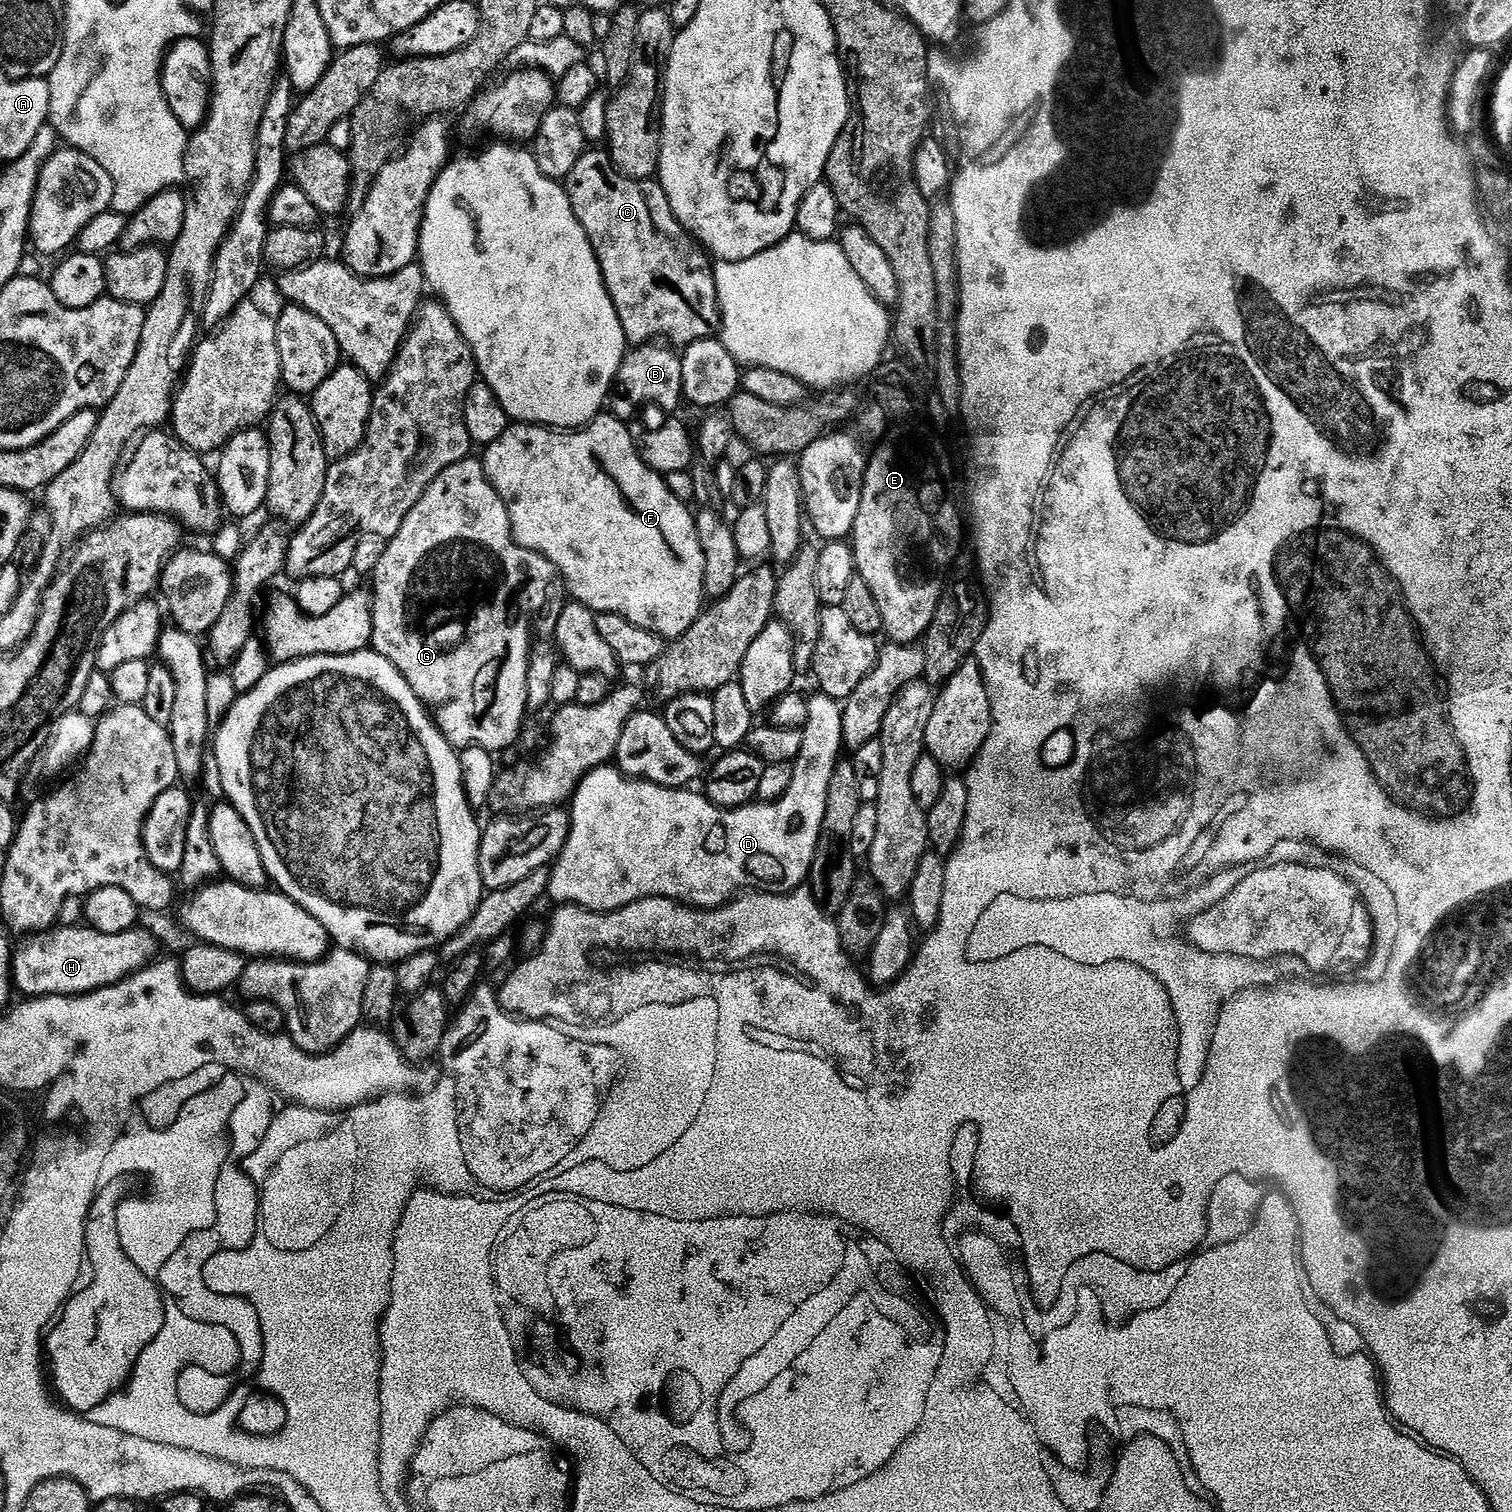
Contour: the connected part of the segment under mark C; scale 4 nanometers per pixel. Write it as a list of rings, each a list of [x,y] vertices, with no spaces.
[[[588,150],[582,158],[578,158],[578,166],[570,170],[566,191],[578,222],[582,222],[582,230],[586,230],[600,259],[604,285],[614,302],[614,310],[622,322],[624,339],[629,345],[648,346],[653,342],[667,342],[672,346],[687,346],[695,340],[713,339],[721,331],[720,298],[713,265],[708,265],[709,253],[676,221],[664,187],[659,182],[655,179],[631,180],[616,170],[607,151]]]

